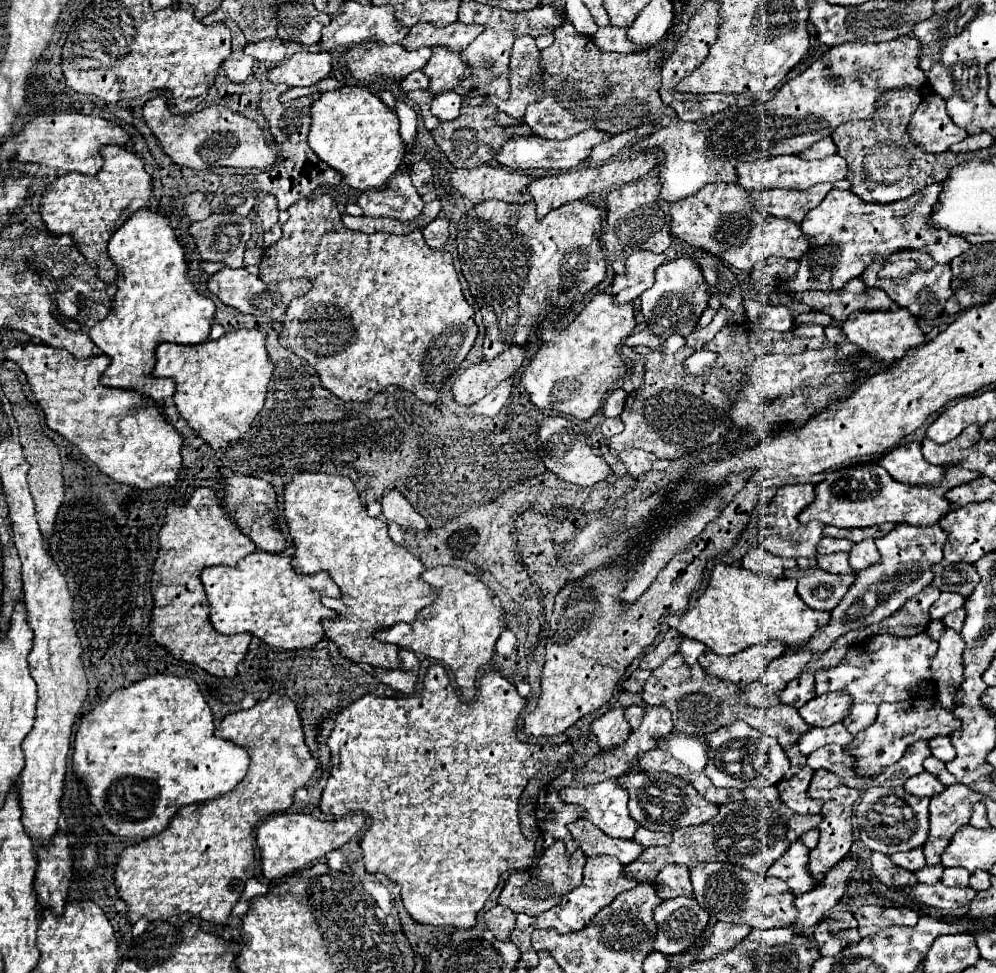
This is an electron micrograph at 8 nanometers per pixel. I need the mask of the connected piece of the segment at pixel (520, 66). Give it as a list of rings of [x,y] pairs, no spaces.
[[[530,36],[516,38],[509,64],[510,98],[504,102],[496,96],[488,96],[488,100],[514,118],[524,116],[528,102],[540,96],[540,92],[528,90],[528,78],[538,74],[540,74],[540,50],[536,48],[534,38]]]

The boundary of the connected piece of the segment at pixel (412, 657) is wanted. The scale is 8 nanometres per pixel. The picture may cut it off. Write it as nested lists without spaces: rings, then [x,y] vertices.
[[[400,650],[400,658],[404,662],[404,668],[400,670],[378,670],[376,678],[384,684],[388,684],[390,688],[404,692],[404,694],[412,694],[418,682],[418,670],[420,670],[420,660],[412,650]]]

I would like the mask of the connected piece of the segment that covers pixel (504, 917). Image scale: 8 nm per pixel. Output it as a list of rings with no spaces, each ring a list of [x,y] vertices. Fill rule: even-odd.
[[[496,904],[494,908],[490,908],[484,914],[486,926],[496,932],[498,940],[508,940],[510,938],[510,932],[514,930],[514,918],[516,918],[516,914],[512,910],[500,906],[500,904]]]

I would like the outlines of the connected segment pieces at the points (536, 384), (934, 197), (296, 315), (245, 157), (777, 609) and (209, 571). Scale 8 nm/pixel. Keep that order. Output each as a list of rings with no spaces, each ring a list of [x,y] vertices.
[[[596,292],[566,328],[554,328],[550,320],[544,320],[542,346],[532,358],[532,368],[522,372],[522,386],[530,392],[530,400],[538,408],[588,420],[600,408],[606,392],[626,378],[628,368],[620,346],[634,332],[634,326],[636,308],[612,304],[612,296],[606,292]]]
[[[936,182],[906,200],[880,204],[864,202],[852,190],[830,190],[820,206],[816,206],[802,220],[802,230],[814,240],[810,242],[808,252],[800,258],[798,272],[788,280],[782,280],[778,292],[796,294],[806,290],[840,290],[848,280],[860,276],[872,260],[886,258],[888,254],[902,248],[924,250],[940,264],[946,264],[958,254],[964,254],[970,248],[966,238],[956,234],[934,234],[928,226],[928,218],[934,204],[938,202],[940,192],[942,184]]]
[[[316,194],[312,198],[302,198],[296,204],[292,204],[288,208],[288,222],[282,224],[282,238],[280,242],[272,244],[270,248],[264,250],[262,254],[262,262],[260,262],[260,278],[264,282],[278,282],[284,278],[310,278],[312,280],[312,290],[296,300],[290,302],[288,310],[286,310],[286,318],[282,322],[282,334],[280,334],[280,344],[284,348],[290,348],[294,354],[298,354],[300,358],[304,358],[310,366],[316,368],[316,372],[320,374],[322,386],[328,388],[334,396],[342,398],[342,400],[370,400],[374,394],[382,392],[388,386],[404,386],[406,390],[410,390],[414,396],[418,396],[424,402],[436,402],[438,392],[442,388],[442,384],[460,368],[462,360],[466,358],[466,354],[470,352],[476,336],[478,336],[478,326],[474,322],[474,310],[472,306],[466,302],[466,298],[462,296],[462,286],[458,282],[458,274],[454,270],[452,264],[452,256],[446,250],[434,250],[424,242],[424,236],[420,230],[414,230],[410,234],[388,234],[388,232],[372,232],[372,234],[364,234],[364,232],[356,232],[350,228],[342,226],[342,218],[340,212],[336,208],[336,202],[332,196],[328,194]]]
[[[156,96],[144,104],[144,120],[158,138],[162,150],[180,166],[204,170],[212,166],[266,168],[276,162],[276,150],[268,144],[264,128],[256,120],[230,110],[224,104],[212,104],[192,114],[172,114],[166,96]]]
[[[716,564],[710,574],[710,584],[698,598],[696,606],[684,614],[668,616],[666,624],[678,630],[680,636],[700,640],[720,656],[736,654],[764,640],[780,640],[786,648],[800,650],[808,644],[816,630],[830,622],[830,612],[818,612],[804,606],[796,594],[796,580],[756,576],[750,570]]]
[[[256,550],[244,556],[236,568],[204,568],[200,580],[210,602],[212,626],[222,634],[248,632],[262,642],[284,650],[318,644],[324,638],[322,620],[336,618],[336,612],[326,608],[322,598],[340,598],[340,588],[326,572],[304,576],[294,572],[290,562],[290,556]]]

